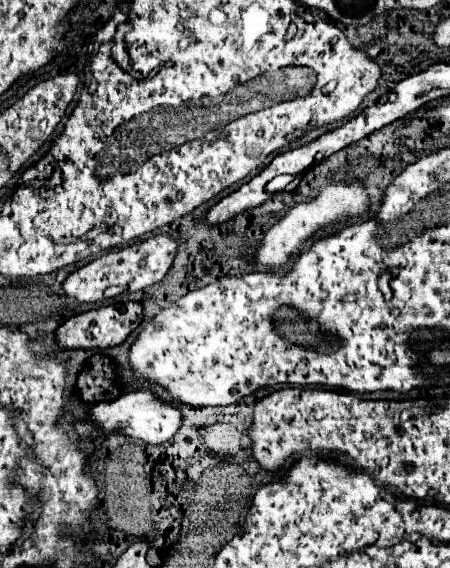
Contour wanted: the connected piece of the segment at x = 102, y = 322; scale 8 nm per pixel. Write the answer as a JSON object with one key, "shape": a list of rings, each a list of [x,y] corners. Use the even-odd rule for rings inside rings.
{"shape":[[[126,301],[126,303],[86,311],[86,313],[70,317],[64,325],[60,325],[56,331],[56,341],[64,349],[78,349],[78,347],[108,349],[108,347],[124,343],[128,335],[142,323],[142,319],[144,319],[144,307],[138,301]]]}

